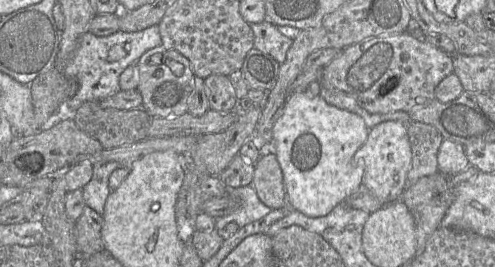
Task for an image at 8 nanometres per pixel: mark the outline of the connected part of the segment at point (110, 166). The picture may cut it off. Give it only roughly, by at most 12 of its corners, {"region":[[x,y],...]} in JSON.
{"region":[[114,161],[95,164],[82,189],[86,206],[102,216]]}

